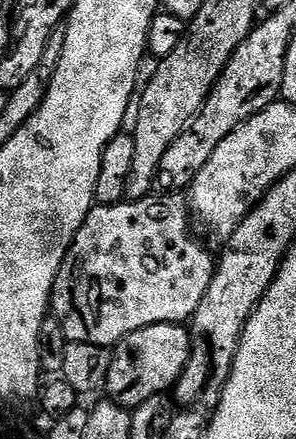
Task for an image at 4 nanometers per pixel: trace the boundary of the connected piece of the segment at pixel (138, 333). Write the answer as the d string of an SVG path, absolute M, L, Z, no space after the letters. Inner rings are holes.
M155 324L154 326L146 326L142 330L134 330L125 340L115 345L112 352L110 372L106 374L106 382L103 387L103 391L108 392L107 399L111 403L121 404L123 408L131 410L142 406L142 402L146 402L146 398L163 396L169 390L175 389L181 373L188 365L191 345L192 337L184 324Z

